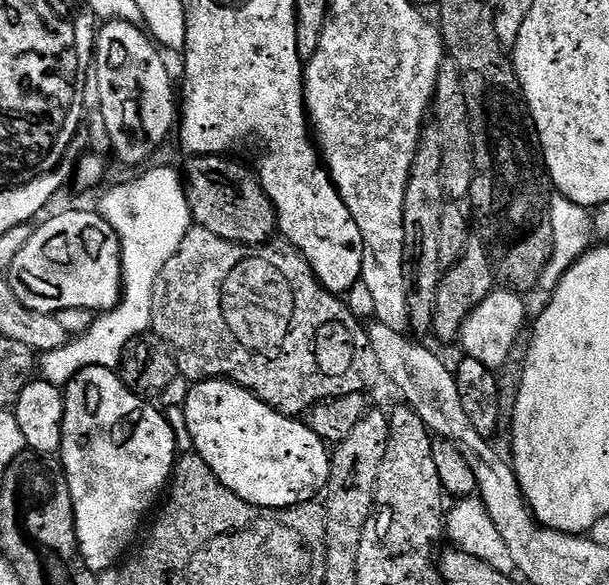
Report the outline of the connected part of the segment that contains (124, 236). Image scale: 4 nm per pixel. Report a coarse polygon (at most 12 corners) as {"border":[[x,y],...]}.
{"border":[[170,167],[112,188],[98,211],[121,241],[123,297],[39,356],[61,389],[115,370],[152,327],[155,281],[193,226]]}

